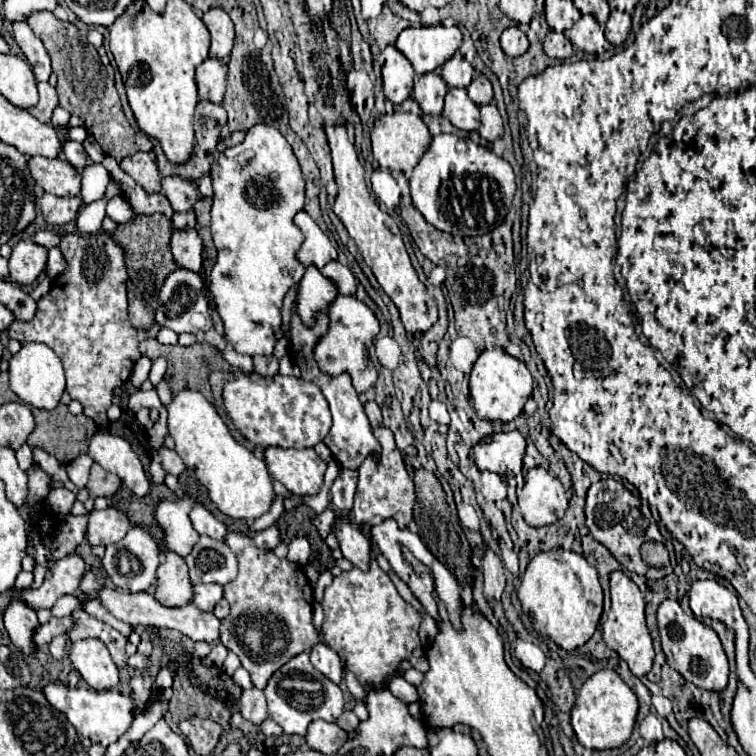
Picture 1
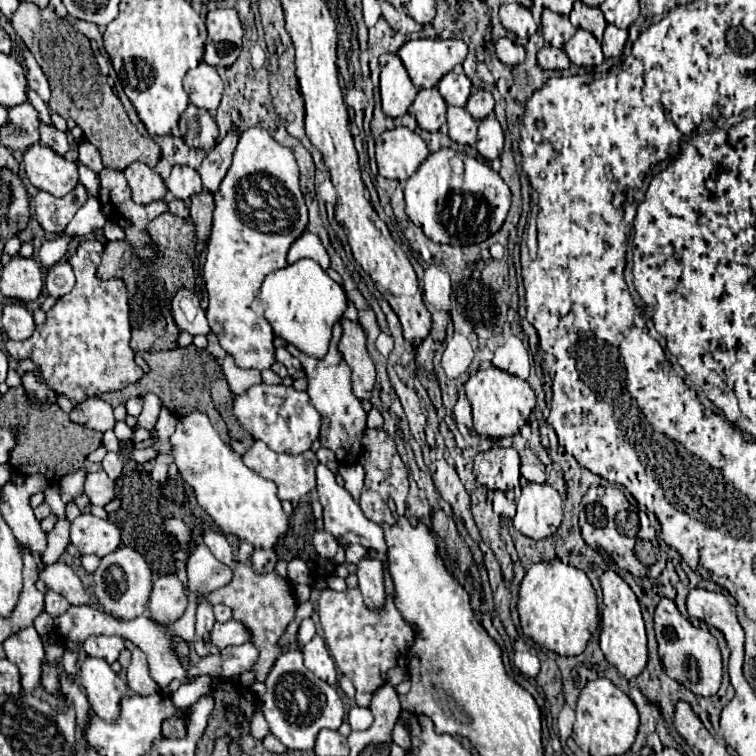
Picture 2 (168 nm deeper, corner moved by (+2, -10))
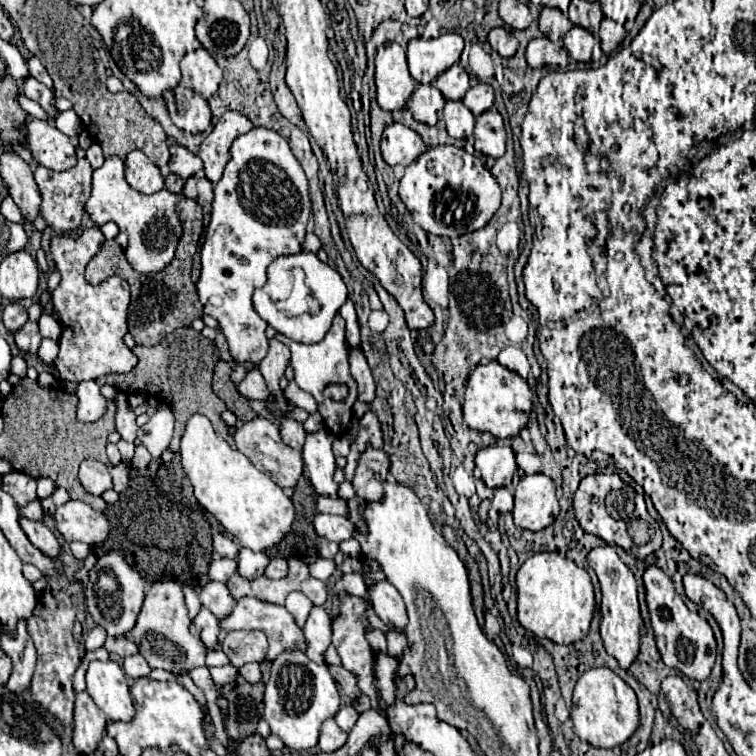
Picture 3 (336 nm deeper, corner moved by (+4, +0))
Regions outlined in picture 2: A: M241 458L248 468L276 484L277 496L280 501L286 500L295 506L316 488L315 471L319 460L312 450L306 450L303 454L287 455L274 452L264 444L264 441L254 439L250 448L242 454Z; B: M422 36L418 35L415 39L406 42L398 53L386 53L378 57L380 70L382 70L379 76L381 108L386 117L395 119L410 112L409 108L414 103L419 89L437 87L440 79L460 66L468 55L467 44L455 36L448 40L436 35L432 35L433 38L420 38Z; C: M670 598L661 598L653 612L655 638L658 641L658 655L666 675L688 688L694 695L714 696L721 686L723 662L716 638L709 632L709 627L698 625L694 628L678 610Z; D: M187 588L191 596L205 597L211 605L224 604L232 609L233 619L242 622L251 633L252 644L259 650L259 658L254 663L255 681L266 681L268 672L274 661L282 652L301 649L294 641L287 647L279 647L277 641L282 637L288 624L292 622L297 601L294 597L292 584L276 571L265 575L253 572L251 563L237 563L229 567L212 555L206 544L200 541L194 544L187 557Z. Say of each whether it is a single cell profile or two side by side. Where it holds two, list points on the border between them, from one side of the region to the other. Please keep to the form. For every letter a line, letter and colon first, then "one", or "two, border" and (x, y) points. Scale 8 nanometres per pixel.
A: one
B: two, border (398, 53), (397, 55), (409, 79), (418, 89)
C: one
D: two, border (232, 568), (232, 576), (229, 582), (204, 596)

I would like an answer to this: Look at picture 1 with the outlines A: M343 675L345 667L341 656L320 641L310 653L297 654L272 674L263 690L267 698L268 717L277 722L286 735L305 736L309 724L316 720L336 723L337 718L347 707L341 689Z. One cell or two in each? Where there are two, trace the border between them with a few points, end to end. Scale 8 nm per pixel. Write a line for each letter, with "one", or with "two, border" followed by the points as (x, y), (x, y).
A: two, border (310, 653), (309, 660), (311, 663), (331, 681), (340, 686)

